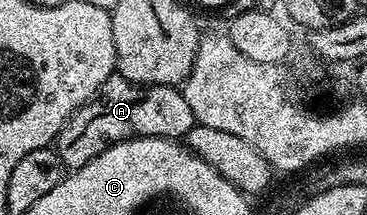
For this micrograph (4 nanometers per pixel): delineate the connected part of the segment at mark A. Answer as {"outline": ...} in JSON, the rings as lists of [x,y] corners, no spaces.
{"outline":[[[112,75],[105,79],[98,93],[65,122],[53,145],[63,161],[64,170],[85,167],[101,151],[130,137],[186,138],[196,124],[189,103],[185,103],[182,88],[174,85],[134,85],[129,79]]]}

